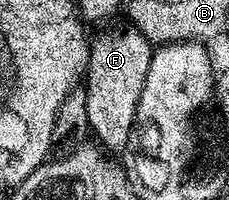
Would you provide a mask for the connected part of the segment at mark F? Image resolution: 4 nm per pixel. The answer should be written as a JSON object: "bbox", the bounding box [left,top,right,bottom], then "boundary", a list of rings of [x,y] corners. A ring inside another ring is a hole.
{"bbox":[84,24,155,151],"boundary":[[[129,24],[123,30],[110,30],[96,37],[90,43],[90,59],[84,75],[84,89],[87,96],[87,124],[93,137],[98,138],[107,151],[125,151],[129,147],[129,136],[134,130],[134,117],[137,114],[137,102],[140,100],[140,88],[144,88],[144,76],[148,76],[148,64],[152,60],[155,47],[139,30]]]}

